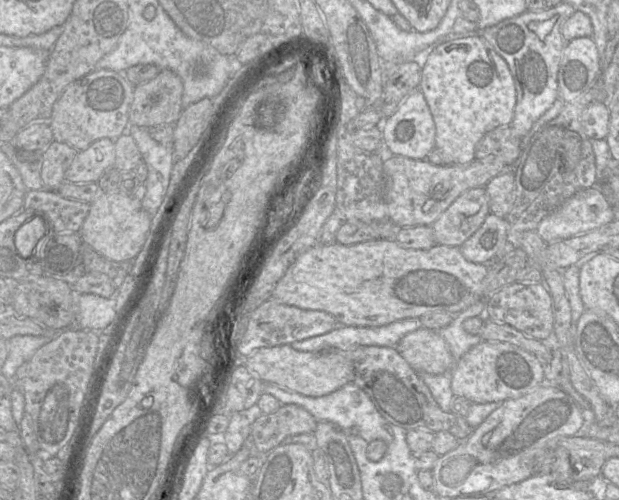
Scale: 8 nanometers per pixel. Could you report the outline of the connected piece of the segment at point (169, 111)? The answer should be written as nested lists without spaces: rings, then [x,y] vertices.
[[[161,69],[148,82],[134,86],[130,106],[130,125],[151,128],[160,124],[174,125],[183,111],[183,82],[172,70]]]

